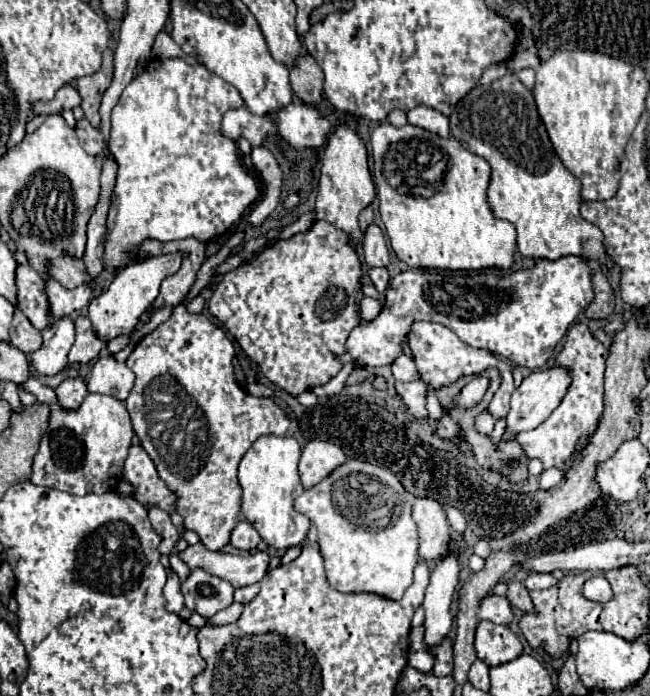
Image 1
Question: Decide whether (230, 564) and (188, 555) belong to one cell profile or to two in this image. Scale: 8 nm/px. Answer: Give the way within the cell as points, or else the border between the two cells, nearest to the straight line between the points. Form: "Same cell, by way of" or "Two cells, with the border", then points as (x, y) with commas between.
Same cell, by way of (229, 565), (200, 549)

